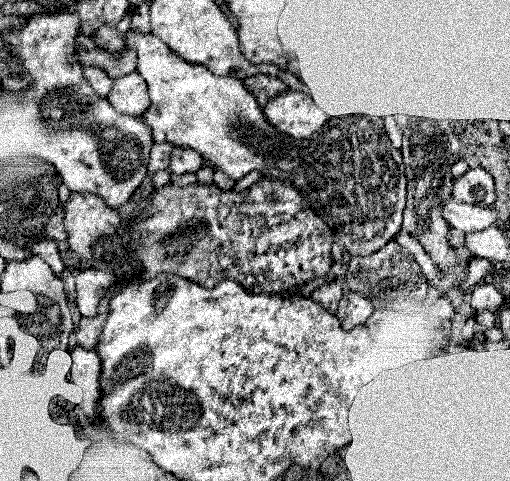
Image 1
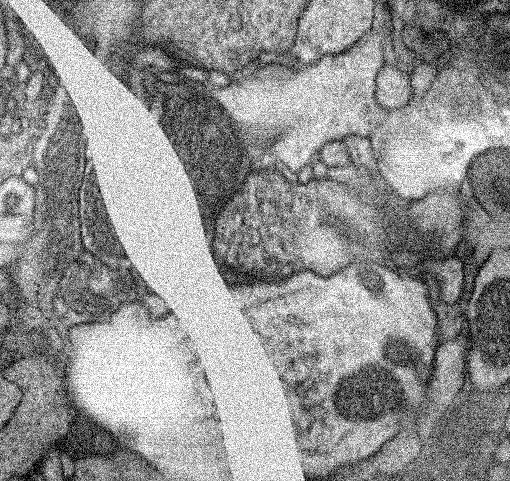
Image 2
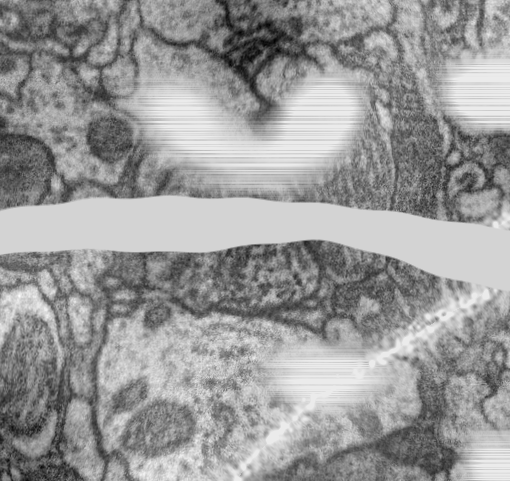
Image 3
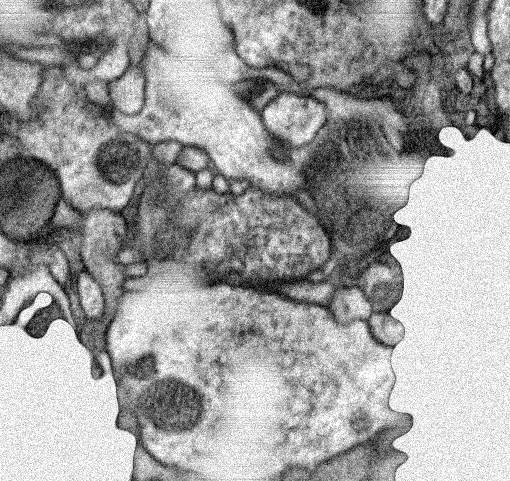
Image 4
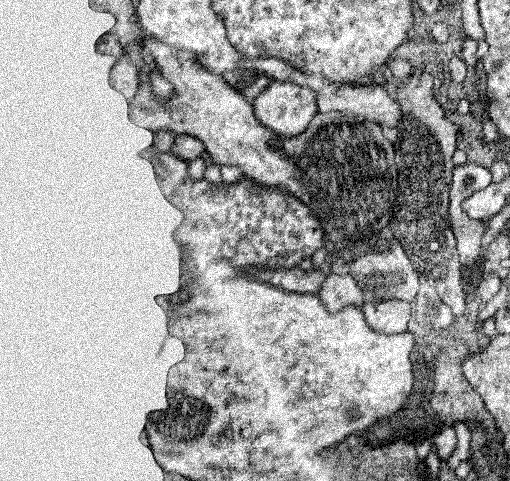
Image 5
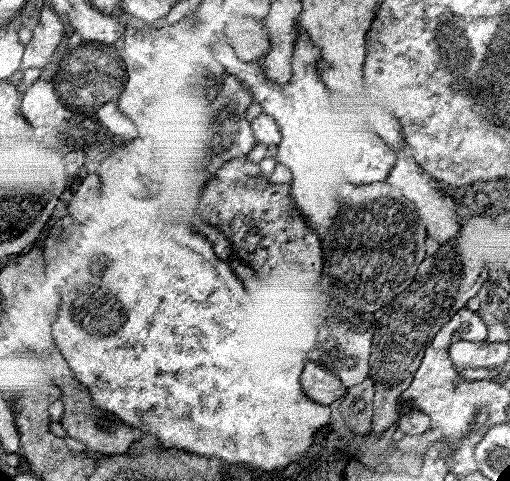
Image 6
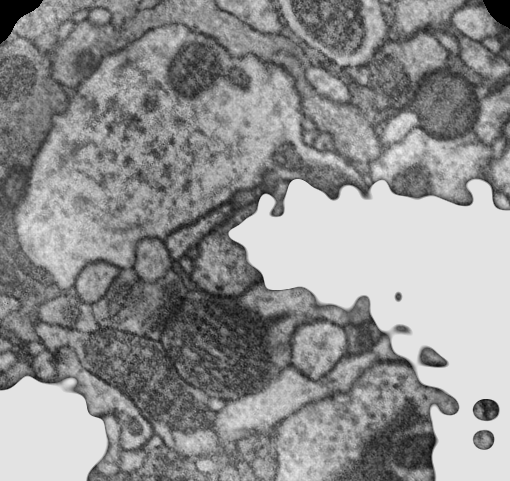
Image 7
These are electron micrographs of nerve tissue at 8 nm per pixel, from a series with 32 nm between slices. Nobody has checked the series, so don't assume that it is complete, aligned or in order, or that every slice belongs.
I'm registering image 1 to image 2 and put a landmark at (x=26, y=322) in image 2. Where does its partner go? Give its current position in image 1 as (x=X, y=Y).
(x=454, y=309)

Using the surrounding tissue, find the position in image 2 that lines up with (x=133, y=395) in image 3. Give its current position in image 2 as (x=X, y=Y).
(x=393, y=353)

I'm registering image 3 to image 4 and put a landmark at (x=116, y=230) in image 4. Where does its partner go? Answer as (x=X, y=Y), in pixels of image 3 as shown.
(x=106, y=258)

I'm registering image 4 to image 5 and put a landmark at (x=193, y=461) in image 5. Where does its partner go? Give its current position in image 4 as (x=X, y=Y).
(x=186, y=449)

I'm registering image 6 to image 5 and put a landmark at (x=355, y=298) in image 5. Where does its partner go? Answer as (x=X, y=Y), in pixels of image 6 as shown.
(x=305, y=351)

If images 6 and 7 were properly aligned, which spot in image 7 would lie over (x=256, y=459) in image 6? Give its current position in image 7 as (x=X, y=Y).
(x=29, y=206)

